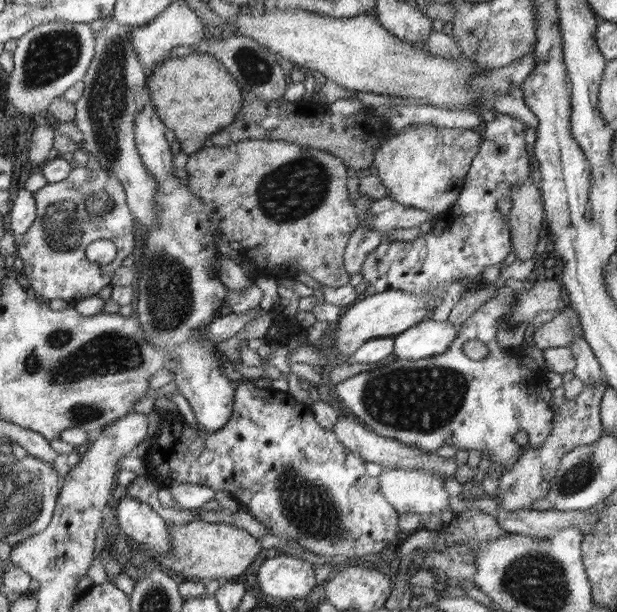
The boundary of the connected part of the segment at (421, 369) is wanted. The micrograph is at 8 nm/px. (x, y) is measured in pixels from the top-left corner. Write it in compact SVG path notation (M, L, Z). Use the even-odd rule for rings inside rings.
M503 285L497 290L497 293L486 301L469 319L466 319L461 327L458 329L457 337L452 341L449 349L445 353L439 354L438 356L433 356L427 359L422 360L403 360L396 358L395 361L392 361L390 365L387 365L379 370L365 371L361 374L356 374L354 377L348 378L346 381L341 381L339 384L335 385L335 390L341 401L344 403L345 407L349 409L349 413L353 413L359 421L362 421L369 429L371 429L375 434L381 435L382 437L389 437L390 439L399 441L408 447L415 447L423 452L431 454L436 454L439 448L445 445L453 445L457 448L458 451L467 450L470 451L479 451L481 456L489 457L491 460L490 469L494 471L501 471L512 463L513 460L516 460L518 457L521 457L525 454L527 449L537 449L543 444L549 436L551 436L551 428L553 428L553 408L551 404L545 403L539 395L537 395L537 389L545 384L544 373L539 373L529 369L521 363L519 360L520 351L513 351L508 348L504 348L503 344L500 344L497 341L496 333L498 323L506 316L510 311L512 311L512 305L516 300L517 291L509 288L506 285ZM469 339L479 339L485 343L488 347L488 355L481 360L471 360L461 349L465 341Z

